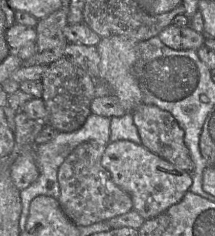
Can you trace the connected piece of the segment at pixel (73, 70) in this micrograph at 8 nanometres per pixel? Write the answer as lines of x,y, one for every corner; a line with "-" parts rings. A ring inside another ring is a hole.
60,58
47,66
41,79
42,99
48,112
48,124
58,132
72,133
80,129
92,113
91,102
95,97
95,80
83,69
66,58

